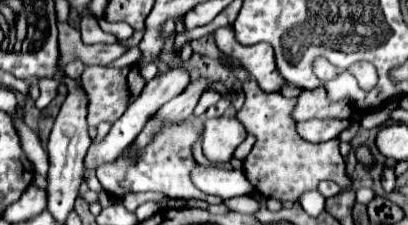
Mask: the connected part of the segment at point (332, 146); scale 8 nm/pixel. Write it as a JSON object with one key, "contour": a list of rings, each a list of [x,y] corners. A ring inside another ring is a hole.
{"contour":[[[243,82],[245,104],[237,112],[239,122],[249,134],[257,136],[257,142],[249,156],[243,160],[243,172],[253,184],[255,192],[265,198],[275,198],[279,202],[297,202],[307,190],[315,190],[321,180],[333,180],[341,188],[353,186],[353,178],[345,172],[345,160],[339,154],[339,140],[329,140],[321,144],[311,144],[297,134],[293,104],[297,98],[285,98],[281,92],[263,92],[257,82]]]}

